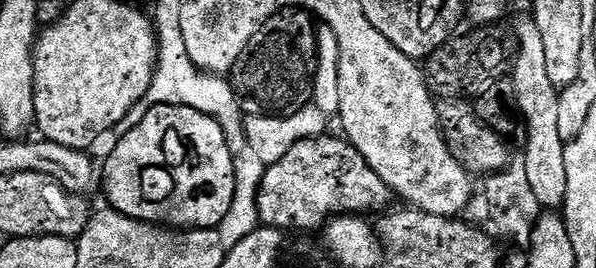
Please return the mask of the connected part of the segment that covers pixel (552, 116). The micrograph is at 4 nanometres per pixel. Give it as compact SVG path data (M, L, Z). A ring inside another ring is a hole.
M531 18L520 19L516 23L514 38L518 44L516 62L510 72L510 78L514 85L514 93L518 93L518 105L522 105L522 113L526 117L528 126L528 143L523 147L522 154L526 161L527 178L534 195L544 209L563 208L566 197L566 153L564 148L566 141L562 133L558 133L558 101L560 91L549 78L549 71L546 69L545 46L542 45L542 34L538 31L538 25Z

